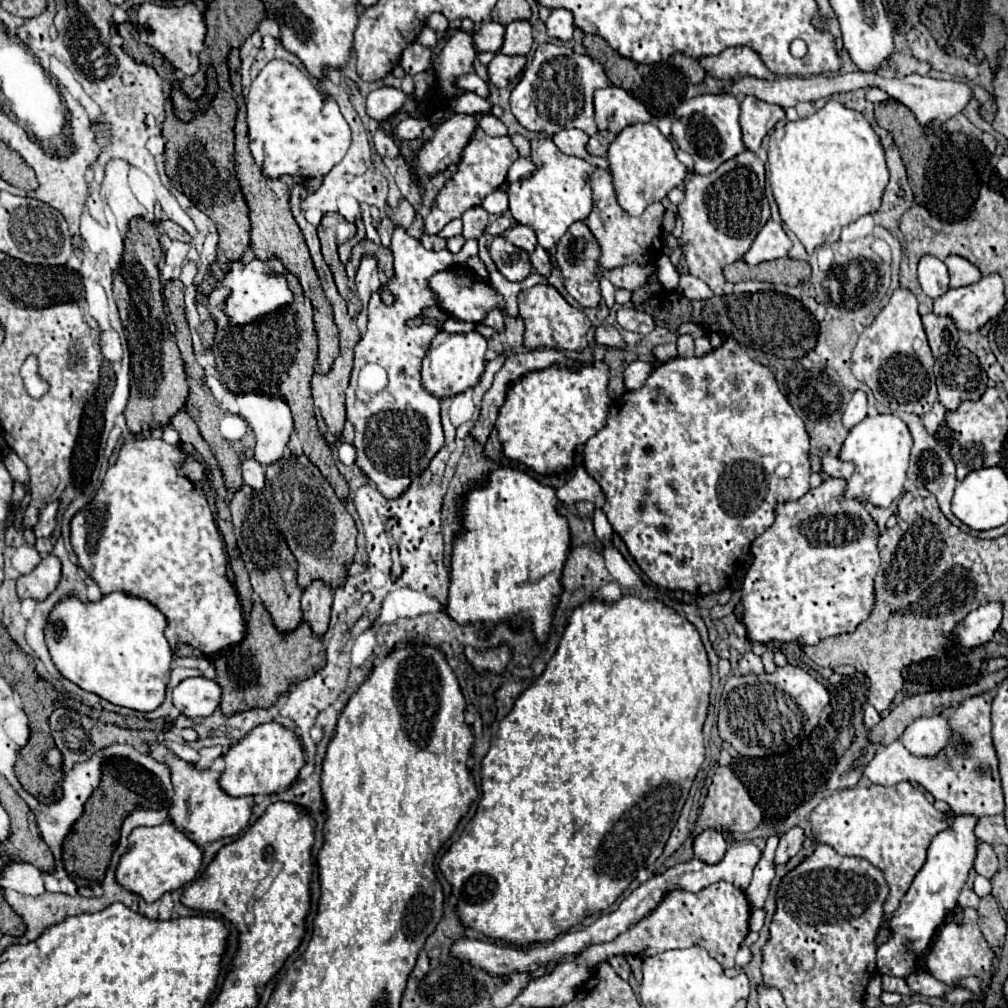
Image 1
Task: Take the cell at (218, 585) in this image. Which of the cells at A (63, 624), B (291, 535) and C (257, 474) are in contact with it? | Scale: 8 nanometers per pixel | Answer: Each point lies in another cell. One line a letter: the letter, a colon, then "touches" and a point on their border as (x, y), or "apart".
A: touches (155, 607)
B: apart
C: apart

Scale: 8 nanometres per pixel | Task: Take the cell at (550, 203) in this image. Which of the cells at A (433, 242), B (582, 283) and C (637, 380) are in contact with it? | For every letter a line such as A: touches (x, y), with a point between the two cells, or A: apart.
A: apart
B: touches (565, 233)
C: apart

